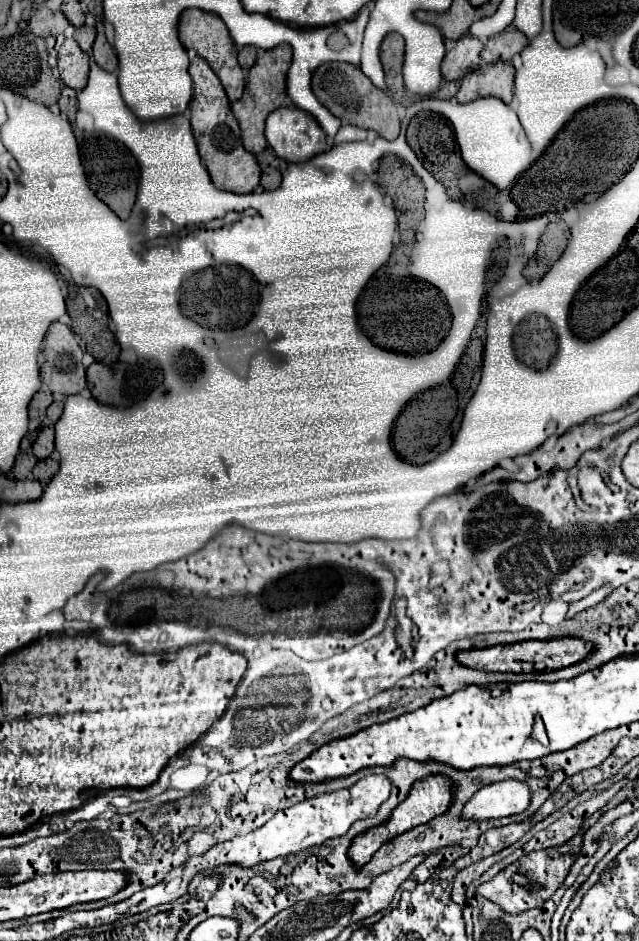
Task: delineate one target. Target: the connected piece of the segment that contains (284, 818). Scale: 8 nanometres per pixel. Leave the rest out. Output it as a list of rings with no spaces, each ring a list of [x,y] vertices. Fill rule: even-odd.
[[[367,775],[363,779],[359,779],[353,787],[349,789],[339,789],[333,793],[321,793],[313,799],[305,799],[293,807],[281,809],[271,821],[267,821],[263,827],[243,835],[243,837],[235,837],[231,841],[223,841],[217,843],[209,853],[199,855],[199,857],[191,857],[185,865],[173,869],[167,877],[165,877],[165,903],[179,899],[187,893],[187,885],[189,881],[207,869],[215,869],[219,865],[239,865],[239,867],[255,867],[263,861],[281,857],[281,855],[289,855],[289,853],[299,853],[303,849],[309,849],[313,845],[321,845],[327,839],[333,837],[341,837],[349,831],[349,827],[357,821],[357,819],[367,819],[373,817],[379,809],[379,805],[389,797],[391,791],[391,783],[385,775]]]

